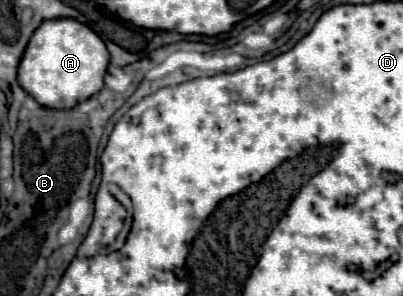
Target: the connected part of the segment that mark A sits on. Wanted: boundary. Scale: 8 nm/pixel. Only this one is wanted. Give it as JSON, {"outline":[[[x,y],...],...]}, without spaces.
{"outline":[[[73,19],[49,23],[43,21],[35,29],[27,45],[27,51],[23,53],[17,81],[43,107],[55,109],[55,105],[47,105],[47,97],[61,97],[67,99],[67,105],[63,109],[73,109],[77,103],[83,103],[85,99],[101,91],[107,65],[109,65],[109,51],[93,29]]]}

